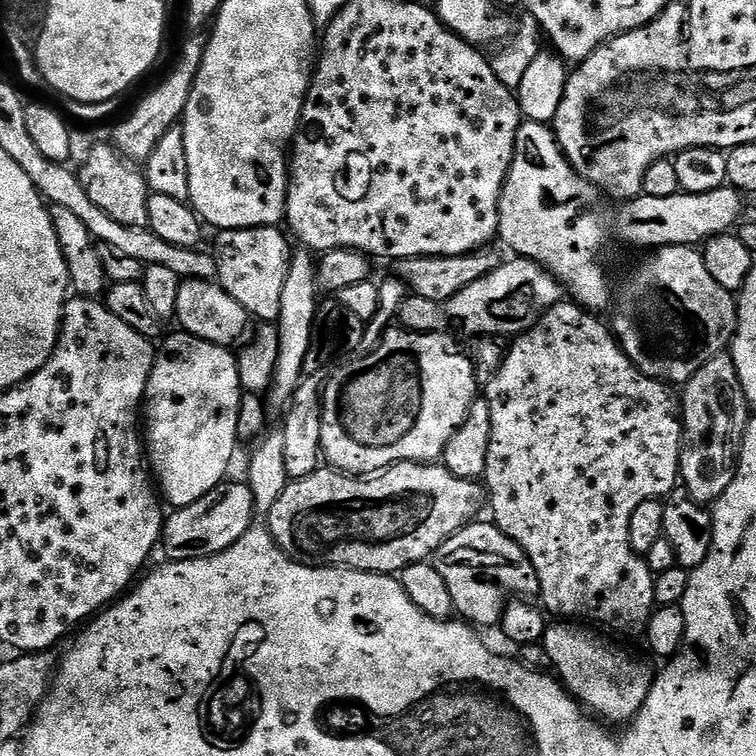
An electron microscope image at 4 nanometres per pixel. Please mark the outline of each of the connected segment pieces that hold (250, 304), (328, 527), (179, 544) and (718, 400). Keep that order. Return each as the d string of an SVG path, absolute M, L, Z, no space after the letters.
M279 227L271 228L225 228L219 233L214 247L216 257L216 274L218 283L248 312L249 317L256 322L279 321L282 310L282 286L286 286L288 267L292 261L293 245L288 245L289 237L280 233Z
M403 460L401 464L394 464L391 468L385 468L379 474L369 475L367 478L357 478L351 474L337 472L331 467L321 467L319 472L310 474L301 480L293 480L282 490L282 495L276 499L274 506L266 513L266 527L272 532L278 545L284 553L300 564L311 564L317 568L349 568L355 572L378 572L381 574L399 574L403 568L411 564L419 564L427 561L447 540L463 528L465 524L475 521L480 512L480 507L486 504L486 492L477 481L463 480L450 470L446 470L439 463L415 464L409 460Z
M222 483L198 502L167 513L162 533L162 552L164 548L169 561L197 560L222 554L222 550L234 546L234 542L238 542L238 538L252 528L257 516L254 494L247 483Z
M731 355L710 358L710 362L702 365L683 385L684 439L680 449L680 480L682 487L700 504L715 505L716 499L726 494L726 486L734 482L740 445L744 442L749 419L748 399L744 396Z

